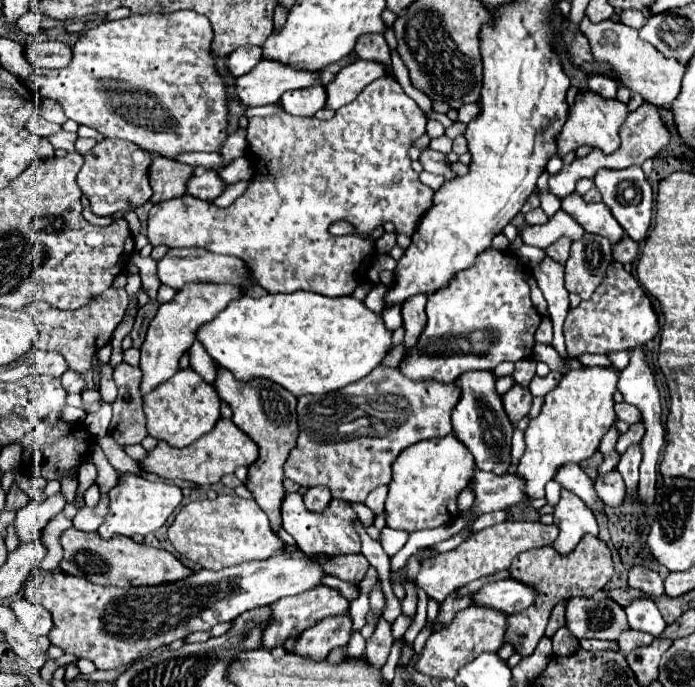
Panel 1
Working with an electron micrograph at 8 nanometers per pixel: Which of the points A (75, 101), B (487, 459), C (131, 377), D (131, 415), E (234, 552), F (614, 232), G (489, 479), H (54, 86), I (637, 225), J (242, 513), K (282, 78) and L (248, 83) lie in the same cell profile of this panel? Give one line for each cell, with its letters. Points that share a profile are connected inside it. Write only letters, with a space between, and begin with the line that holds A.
A H
B
C D
E J
F
G
I
K L

